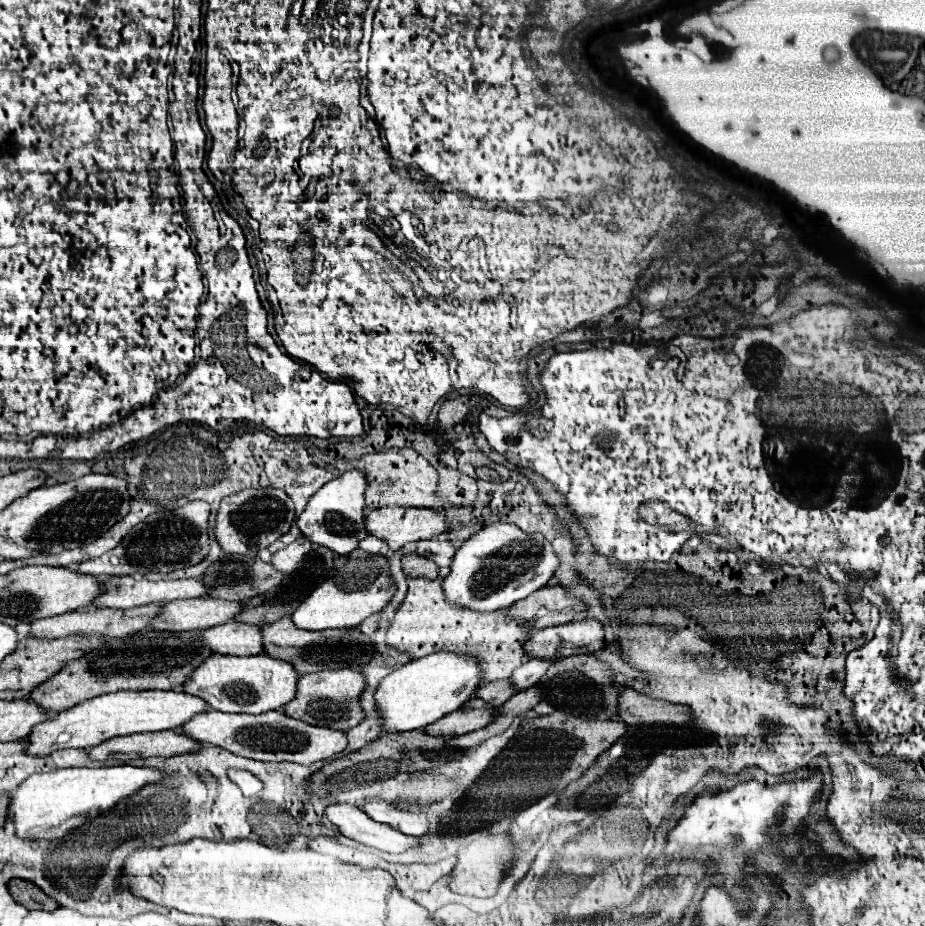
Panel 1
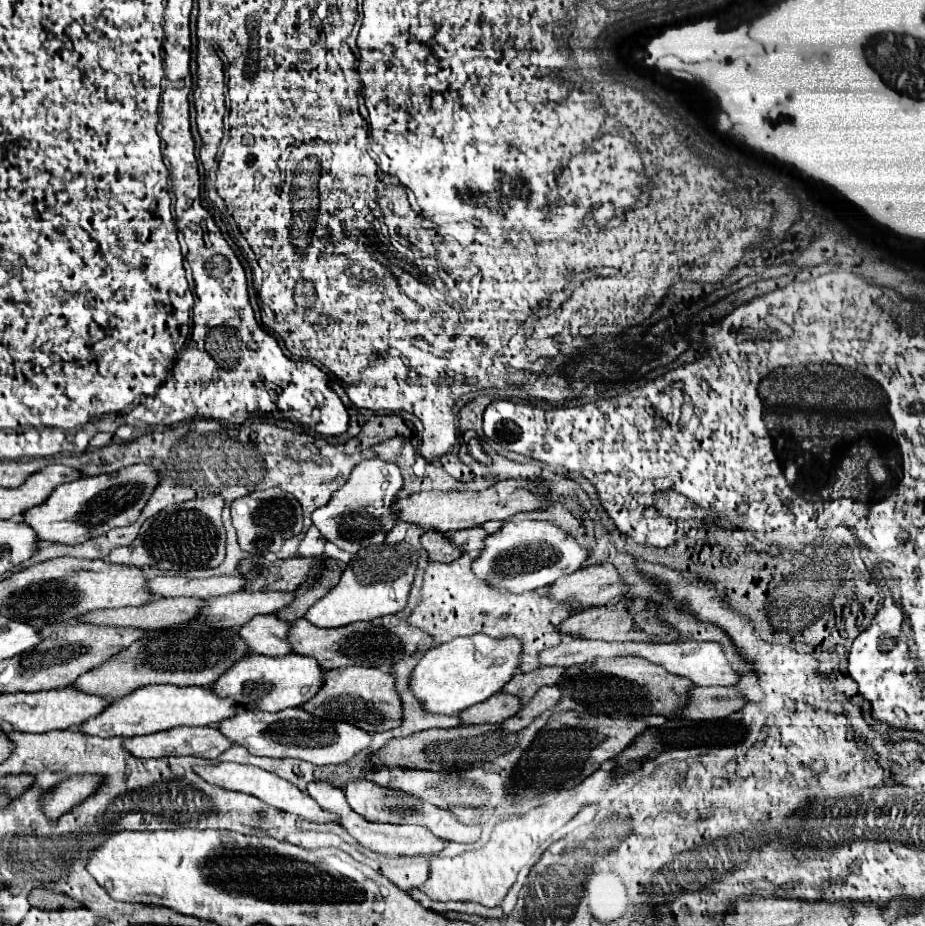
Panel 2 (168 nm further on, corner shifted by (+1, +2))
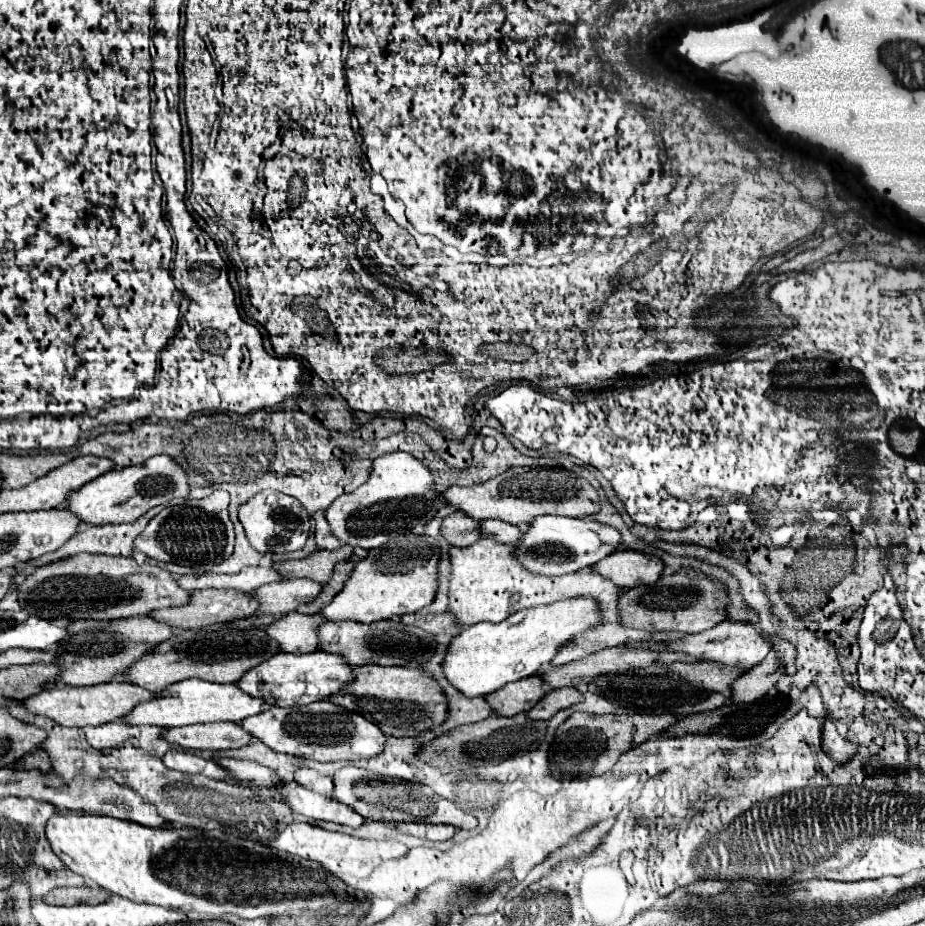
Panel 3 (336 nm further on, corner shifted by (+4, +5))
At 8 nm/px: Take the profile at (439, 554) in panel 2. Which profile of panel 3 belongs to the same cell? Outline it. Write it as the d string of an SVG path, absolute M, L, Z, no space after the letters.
M457 511L457 513L451 513L451 515L447 515L443 519L441 535L453 547L469 547L469 545L473 545L481 537L477 527L479 527L477 521L465 517L465 515L459 515L459 511Z

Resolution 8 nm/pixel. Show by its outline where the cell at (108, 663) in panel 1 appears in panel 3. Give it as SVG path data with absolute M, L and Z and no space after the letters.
M247 621L209 625L209 643L205 627L175 629L173 637L151 647L151 651L145 653L137 663L133 663L123 673L123 677L129 683L135 683L153 693L189 677L205 679L211 683L235 683L245 671L249 671L249 667L255 667L275 653L279 653L277 643L273 643L273 639L269 639L259 627L253 627Z

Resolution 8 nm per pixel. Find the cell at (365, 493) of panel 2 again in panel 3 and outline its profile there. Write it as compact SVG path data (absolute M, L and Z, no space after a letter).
M397 451L377 457L367 483L353 493L337 497L325 511L325 517L341 545L373 549L381 547L387 539L399 533L425 525L445 505L445 499L441 499L441 495L433 489L429 469L413 455Z

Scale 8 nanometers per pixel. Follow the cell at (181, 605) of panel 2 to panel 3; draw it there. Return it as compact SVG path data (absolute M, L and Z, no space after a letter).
M203 589L203 591L193 591L189 595L189 603L151 611L149 617L157 619L157 621L161 621L169 627L197 629L197 627L203 627L203 625L209 625L209 623L223 623L223 621L233 621L233 619L247 617L247 615L255 613L255 609L257 609L257 601L253 601L249 593L241 593L241 591L233 591L233 589Z

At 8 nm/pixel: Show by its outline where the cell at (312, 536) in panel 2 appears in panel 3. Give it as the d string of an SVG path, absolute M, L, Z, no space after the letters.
M317 511L313 515L315 519L315 543L319 549L337 549L339 543L333 537L333 533L329 531L329 523L325 523L325 515L323 511Z

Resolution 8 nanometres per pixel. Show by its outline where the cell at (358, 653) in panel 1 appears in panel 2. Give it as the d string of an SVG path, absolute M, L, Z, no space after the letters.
M304 618L296 620L290 630L290 646L292 652L302 654L302 656L312 656L320 662L324 670L334 670L334 668L344 668L344 666L374 666L380 670L390 670L402 656L402 642L396 634L378 628L372 622L354 622L344 628L318 628L306 622Z

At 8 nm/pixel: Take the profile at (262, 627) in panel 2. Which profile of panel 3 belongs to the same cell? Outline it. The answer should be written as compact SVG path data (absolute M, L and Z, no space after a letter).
M297 611L281 615L281 619L267 625L265 633L277 641L283 653L313 653L317 649L317 625L325 621L319 615L301 615Z

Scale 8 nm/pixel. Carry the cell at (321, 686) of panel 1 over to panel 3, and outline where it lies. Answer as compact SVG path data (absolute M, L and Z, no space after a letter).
M359 665L353 667L353 681L347 683L335 695L329 695L327 701L359 713L377 727L385 735L407 737L417 735L419 731L427 731L441 721L447 719L447 701L443 691L431 679L431 675L423 673L417 667L381 667L381 665Z

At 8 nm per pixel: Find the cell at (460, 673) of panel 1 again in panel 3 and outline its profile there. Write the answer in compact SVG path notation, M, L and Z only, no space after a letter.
M569 599L563 603L517 611L497 625L477 623L463 629L449 643L441 667L451 687L455 687L463 697L483 697L507 683L535 675L553 659L561 643L589 629L597 621L599 611L593 599Z

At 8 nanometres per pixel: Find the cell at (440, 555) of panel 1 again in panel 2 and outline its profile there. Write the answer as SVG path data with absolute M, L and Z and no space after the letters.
M476 526L476 528L468 528L468 530L458 530L454 534L450 534L450 540L458 546L464 548L464 552L468 552L470 556L478 556L478 550L484 548L484 538L488 538L490 532L486 532L484 528Z

